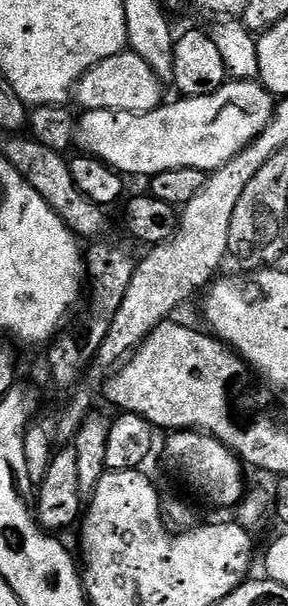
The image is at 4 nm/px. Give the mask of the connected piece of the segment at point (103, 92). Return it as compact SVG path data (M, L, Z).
M124 50L120 54L116 54L112 58L104 58L104 62L100 62L81 76L78 80L76 89L76 104L78 100L79 109L91 112L92 110L124 110L125 112L151 112L162 107L164 97L162 97L162 88L164 81L152 70L152 66L148 66L148 62L144 62L144 58L140 58L140 54Z

